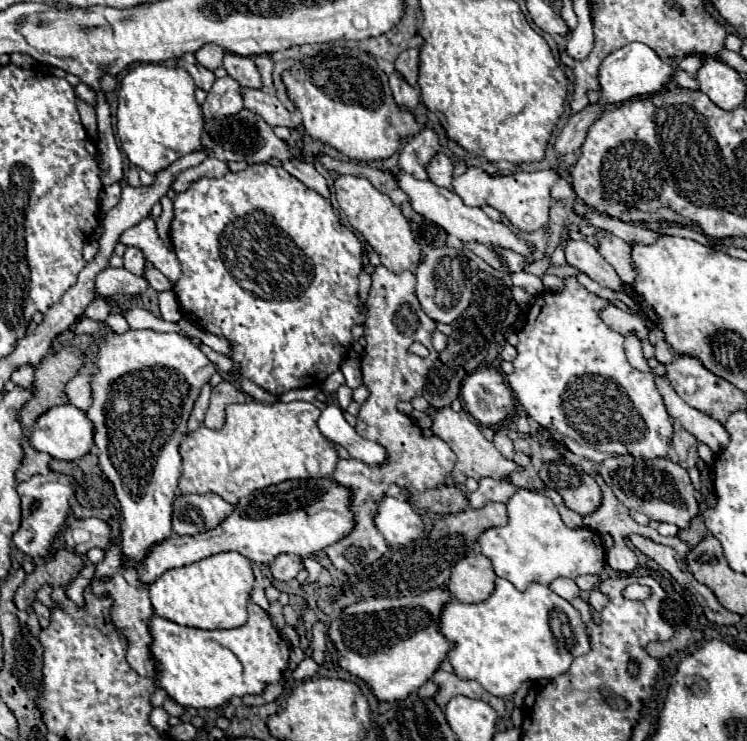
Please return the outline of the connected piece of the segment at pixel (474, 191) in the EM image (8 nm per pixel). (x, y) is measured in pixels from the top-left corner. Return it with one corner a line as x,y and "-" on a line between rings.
467,166
461,176
453,178
453,192
465,200
465,204
483,208
493,206
501,212
511,226
521,230
523,234
535,232
549,222
549,202
551,202
551,186
559,180
559,168
545,168
537,172
513,172
507,176
487,174
477,166

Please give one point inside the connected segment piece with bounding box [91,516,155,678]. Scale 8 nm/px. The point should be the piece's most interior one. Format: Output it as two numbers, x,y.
115,578

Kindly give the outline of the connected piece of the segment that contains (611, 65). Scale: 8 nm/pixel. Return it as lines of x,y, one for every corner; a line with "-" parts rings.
641,42
627,44
623,48
611,52
601,62
599,76
597,76
597,82
601,86
599,100
607,106
617,106
617,104
623,104
627,100
635,98
635,96
653,94
671,82
671,74
673,74
673,68
667,62
663,62
649,46
645,46

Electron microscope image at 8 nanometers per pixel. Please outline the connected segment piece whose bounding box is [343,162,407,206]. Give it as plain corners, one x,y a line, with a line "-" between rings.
345,162
343,164
343,172
367,178
379,192
383,192
385,196
389,196
393,200
393,204
397,204
397,206
401,206
401,202
407,200
407,196
397,188
393,176
387,174
387,172
381,172
377,168
371,168
367,164
357,164
357,162

